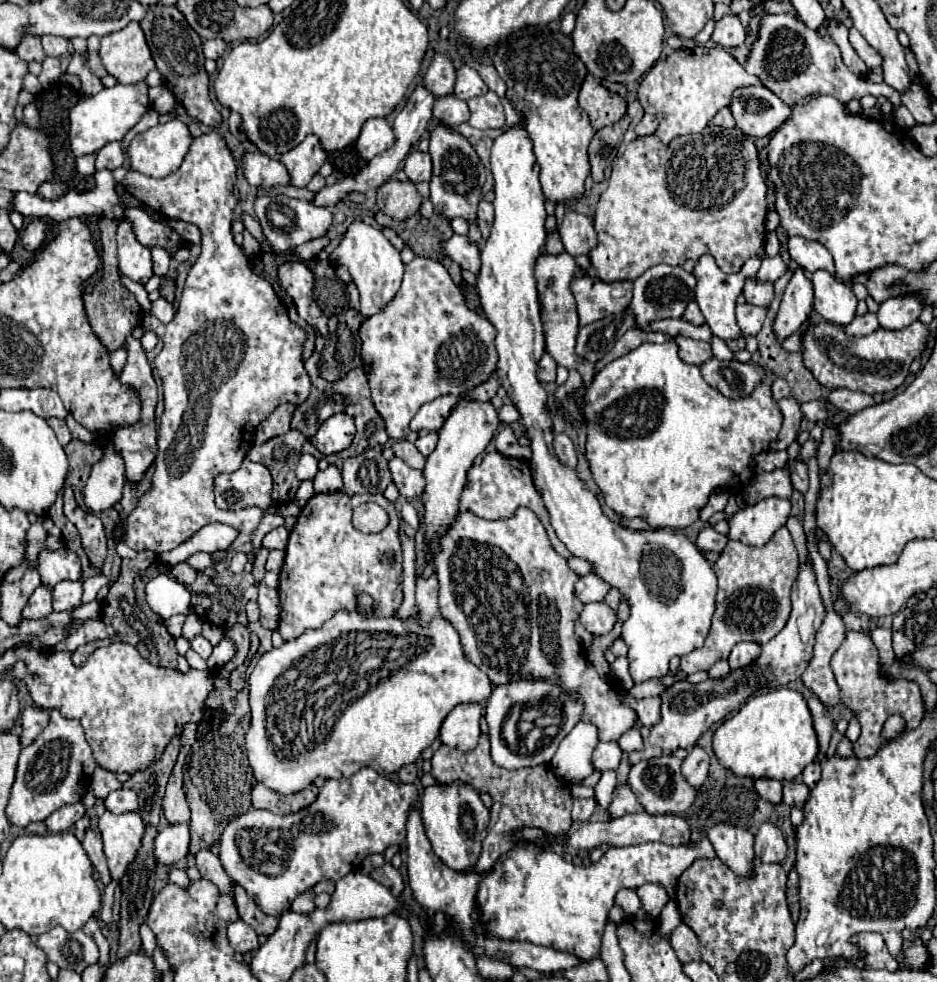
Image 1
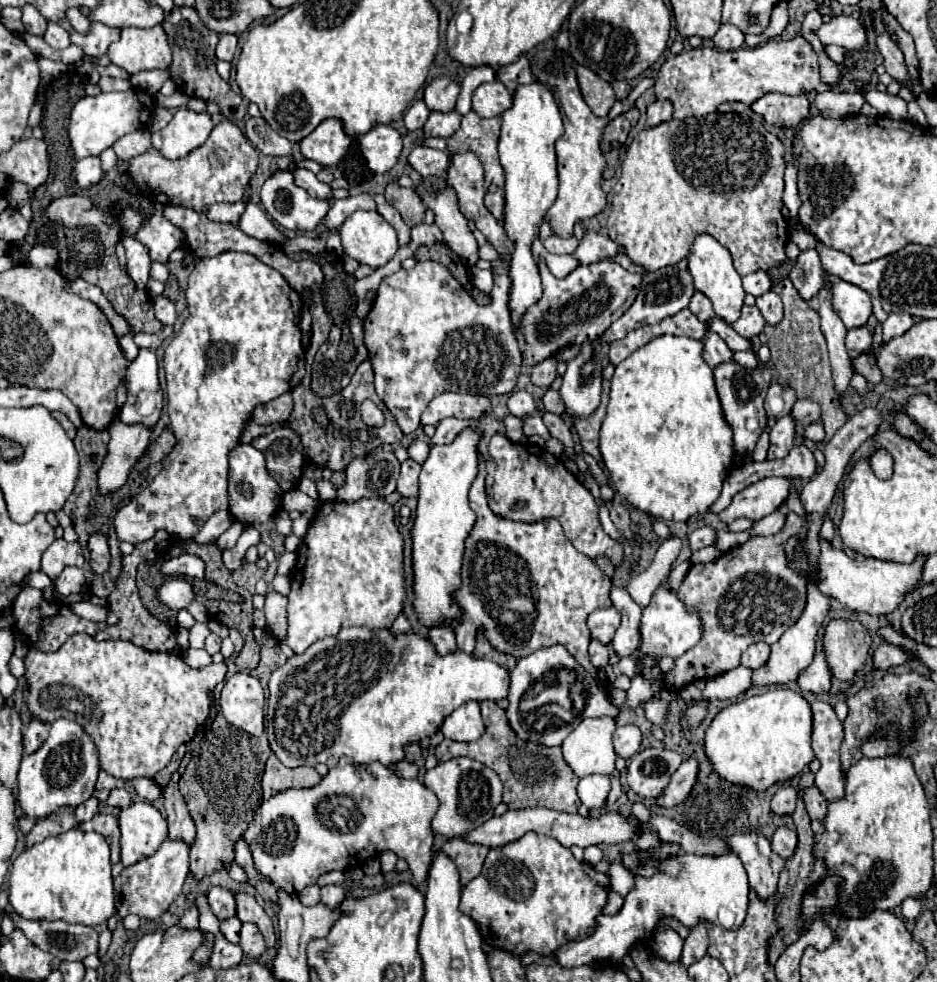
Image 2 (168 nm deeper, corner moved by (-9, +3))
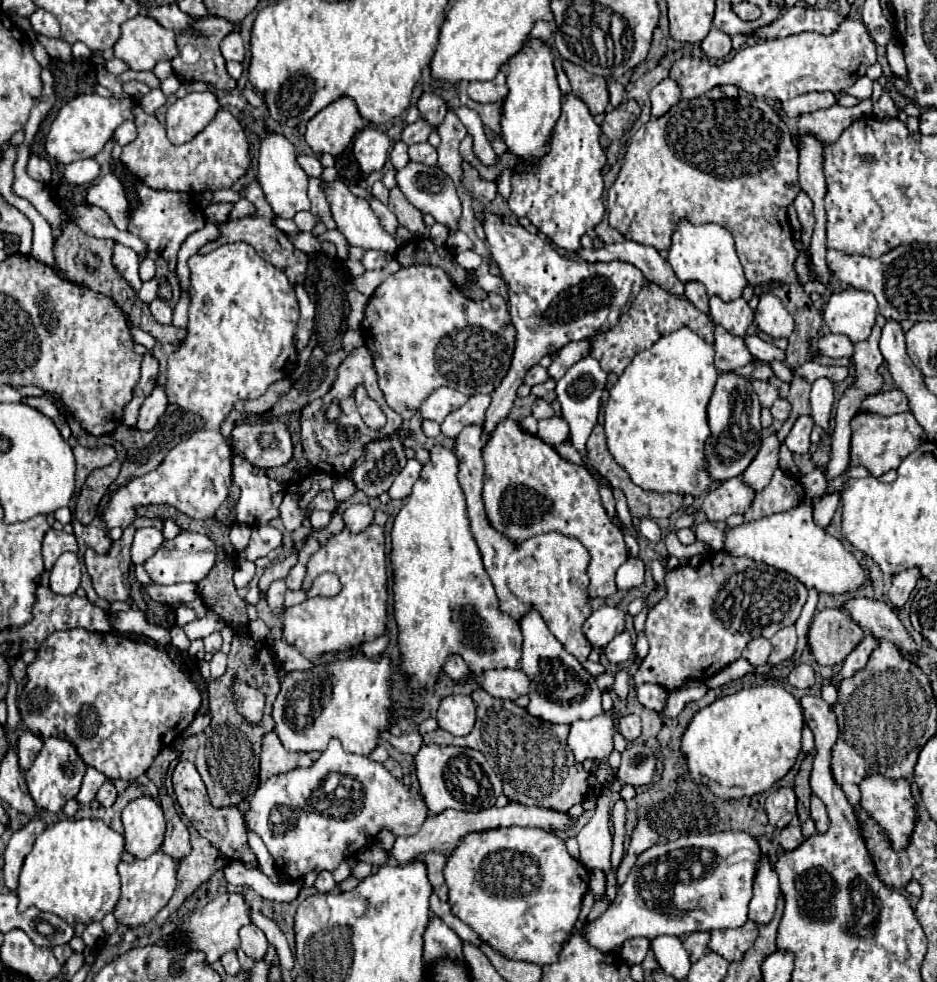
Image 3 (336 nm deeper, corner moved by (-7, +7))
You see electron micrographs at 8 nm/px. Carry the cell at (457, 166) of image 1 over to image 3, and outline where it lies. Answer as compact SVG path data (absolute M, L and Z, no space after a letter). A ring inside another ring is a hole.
M487 212L483 228L491 254L509 284L509 314L517 332L511 368L493 390L493 400L485 414L483 434L489 438L495 426L509 416L525 372L561 346L597 334L605 326L609 314L621 312L627 306L631 292L637 296L647 280L639 268L619 260L581 262L561 258L553 246L545 244L537 234L531 234L523 226L503 224L501 218L491 212Z

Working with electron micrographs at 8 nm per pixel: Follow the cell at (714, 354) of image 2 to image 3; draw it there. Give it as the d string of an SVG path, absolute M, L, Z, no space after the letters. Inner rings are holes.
M715 328L715 366L717 370L729 372L741 368L753 360L745 340L741 336L729 334L725 328Z

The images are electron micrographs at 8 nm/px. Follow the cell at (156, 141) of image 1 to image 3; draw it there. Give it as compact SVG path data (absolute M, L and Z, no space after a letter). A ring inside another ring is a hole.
M189 92L167 108L167 136L173 144L185 144L195 138L217 114L219 100L215 92Z

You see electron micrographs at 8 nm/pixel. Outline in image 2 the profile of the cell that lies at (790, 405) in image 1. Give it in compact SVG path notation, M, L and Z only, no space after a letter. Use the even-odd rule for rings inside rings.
M787 414L783 418L777 418L777 422L771 428L769 436L771 436L771 446L769 446L767 458L769 460L785 458L791 452L793 438L795 438L795 420L793 420L793 416Z

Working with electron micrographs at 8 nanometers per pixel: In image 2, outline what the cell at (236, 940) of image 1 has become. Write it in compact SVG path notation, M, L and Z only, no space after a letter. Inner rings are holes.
M251 922L243 924L243 928L241 928L241 942L239 944L243 948L243 954L249 956L249 958L259 958L267 950L265 940L263 940L263 934Z

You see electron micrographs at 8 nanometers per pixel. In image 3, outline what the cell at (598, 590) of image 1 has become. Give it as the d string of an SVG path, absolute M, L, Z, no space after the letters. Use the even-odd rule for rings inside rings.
M621 632L619 636L615 636L603 648L603 654L611 664L625 664L633 654L633 638L631 638L631 634L629 632Z

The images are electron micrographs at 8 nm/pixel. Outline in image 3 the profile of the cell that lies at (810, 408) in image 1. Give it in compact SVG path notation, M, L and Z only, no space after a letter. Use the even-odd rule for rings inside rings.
M779 398L779 400L775 400L775 404L771 406L771 416L773 416L773 420L787 420L787 416L789 416L789 402L787 400L783 400L783 398Z

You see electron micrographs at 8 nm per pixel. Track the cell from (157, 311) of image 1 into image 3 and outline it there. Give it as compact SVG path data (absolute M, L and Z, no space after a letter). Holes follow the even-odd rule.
M155 298L151 304L149 304L149 310L153 314L153 318L159 322L159 324L171 324L171 308L167 302L163 302L161 298Z

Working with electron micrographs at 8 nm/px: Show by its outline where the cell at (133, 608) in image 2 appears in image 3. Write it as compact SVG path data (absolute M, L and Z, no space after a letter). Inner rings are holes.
M137 516L135 522L123 530L121 540L113 542L107 554L101 556L93 550L85 552L85 566L87 566L87 572L93 580L93 588L99 598L105 598L109 602L129 598L129 566L131 566L129 552L131 552L133 534L141 526L163 528L163 520Z

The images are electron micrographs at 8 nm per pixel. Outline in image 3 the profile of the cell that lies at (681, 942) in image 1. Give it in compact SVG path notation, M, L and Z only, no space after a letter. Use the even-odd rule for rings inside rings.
M693 932L683 940L683 948L687 950L691 962L697 962L707 952L707 944L709 944L709 932Z

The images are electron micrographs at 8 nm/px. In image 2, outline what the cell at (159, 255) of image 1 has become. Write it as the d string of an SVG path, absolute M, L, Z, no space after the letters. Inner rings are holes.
M155 204L155 214L145 222L145 226L135 234L135 238L149 248L151 260L161 264L169 262L169 254L175 248L185 246L183 232L163 218L161 204Z

